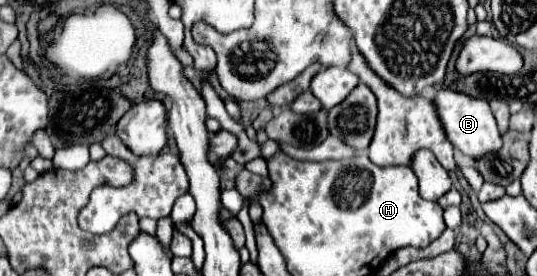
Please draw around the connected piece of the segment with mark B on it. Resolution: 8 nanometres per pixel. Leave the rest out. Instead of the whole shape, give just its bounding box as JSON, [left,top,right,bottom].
[434,88,502,160]

